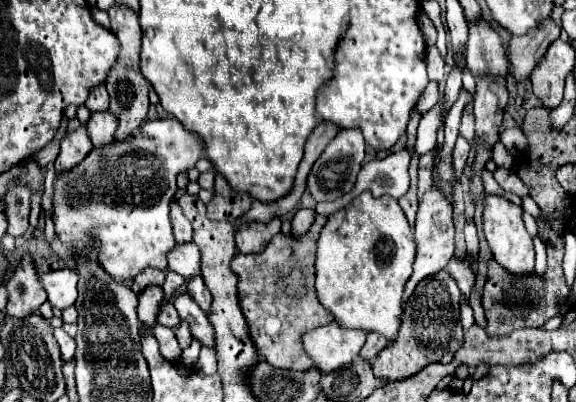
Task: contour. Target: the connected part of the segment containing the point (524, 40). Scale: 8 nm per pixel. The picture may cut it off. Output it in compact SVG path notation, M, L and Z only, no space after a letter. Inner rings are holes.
M548 19L540 33L532 37L512 37L508 43L508 73L514 83L530 79L532 69L544 59L548 45L552 45L560 35L560 27Z

